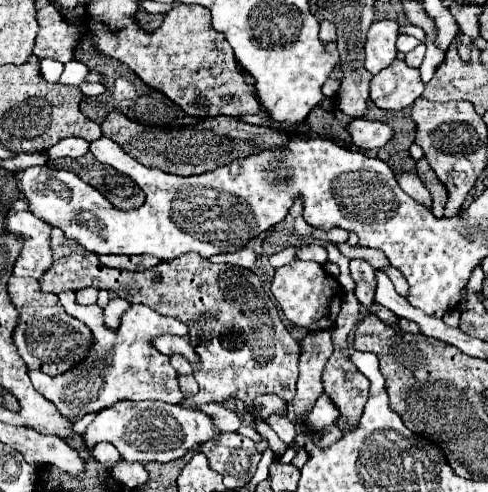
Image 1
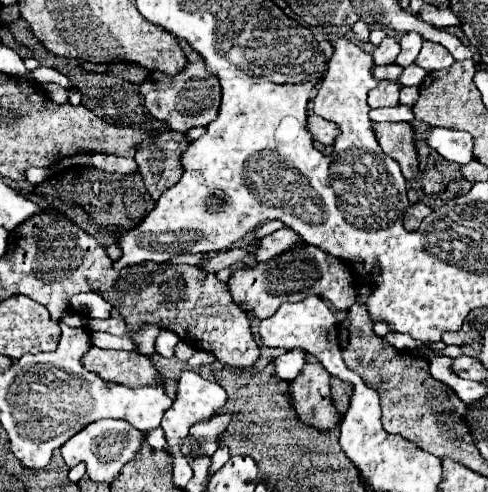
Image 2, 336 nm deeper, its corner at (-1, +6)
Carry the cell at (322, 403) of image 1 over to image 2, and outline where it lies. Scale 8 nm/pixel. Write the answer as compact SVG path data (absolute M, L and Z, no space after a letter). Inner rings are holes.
M302 348L286 350L282 356L276 358L276 374L278 374L278 378L294 380L304 368L306 358L308 358L308 354Z

